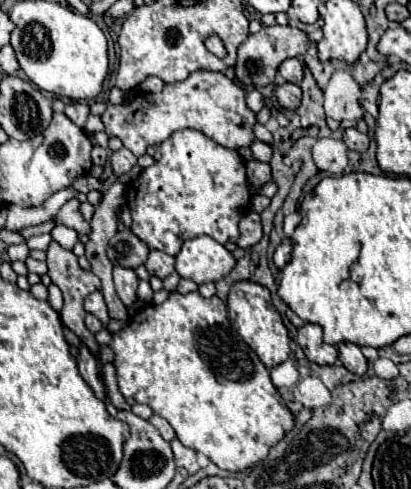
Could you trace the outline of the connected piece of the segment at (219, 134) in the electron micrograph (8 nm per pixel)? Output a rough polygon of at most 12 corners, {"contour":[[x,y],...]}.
{"contour":[[196,70],[110,104],[102,122],[134,154],[194,128],[224,148],[254,142],[244,88]]}

